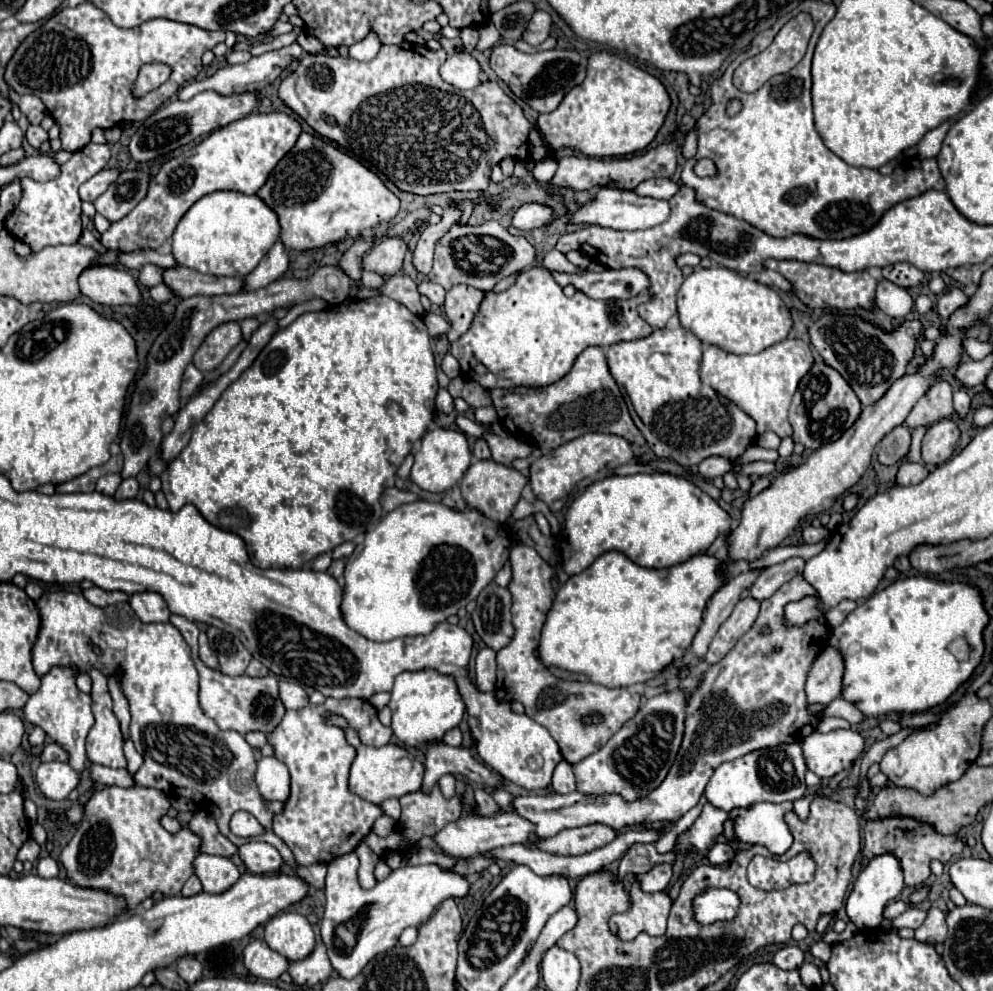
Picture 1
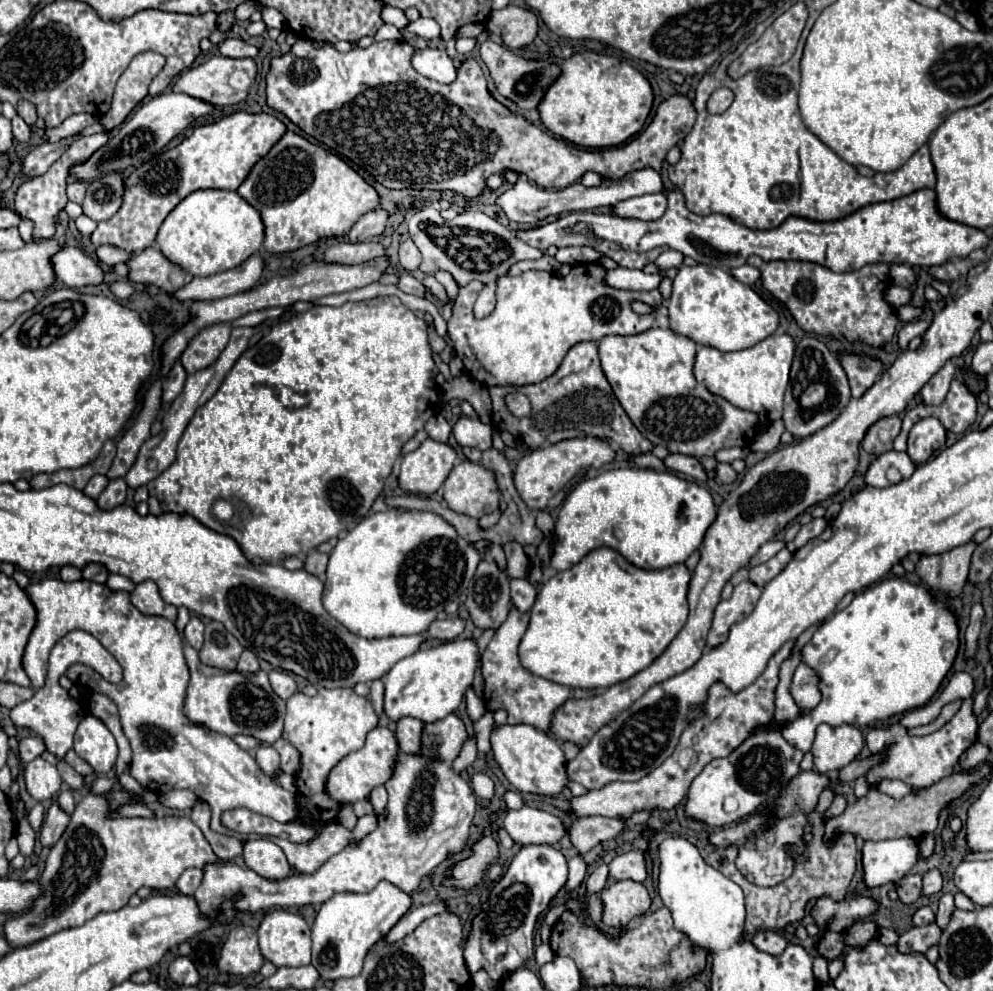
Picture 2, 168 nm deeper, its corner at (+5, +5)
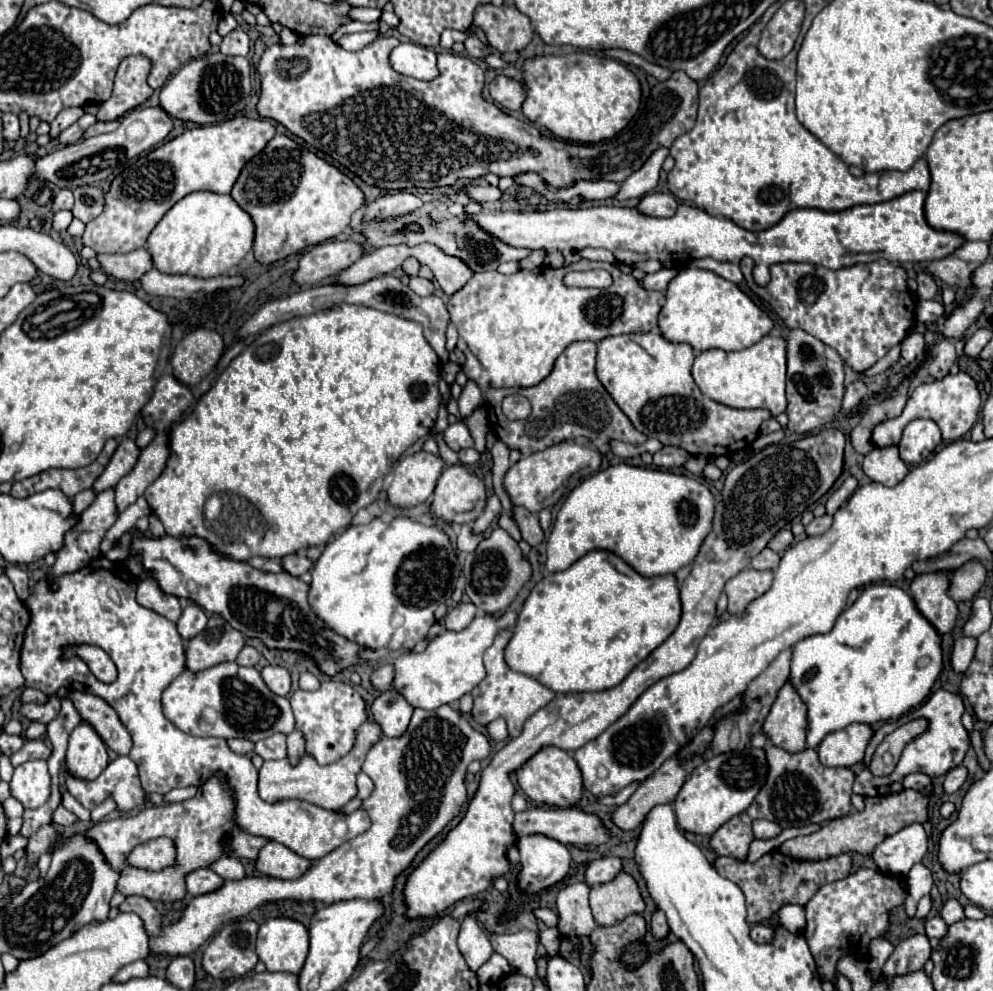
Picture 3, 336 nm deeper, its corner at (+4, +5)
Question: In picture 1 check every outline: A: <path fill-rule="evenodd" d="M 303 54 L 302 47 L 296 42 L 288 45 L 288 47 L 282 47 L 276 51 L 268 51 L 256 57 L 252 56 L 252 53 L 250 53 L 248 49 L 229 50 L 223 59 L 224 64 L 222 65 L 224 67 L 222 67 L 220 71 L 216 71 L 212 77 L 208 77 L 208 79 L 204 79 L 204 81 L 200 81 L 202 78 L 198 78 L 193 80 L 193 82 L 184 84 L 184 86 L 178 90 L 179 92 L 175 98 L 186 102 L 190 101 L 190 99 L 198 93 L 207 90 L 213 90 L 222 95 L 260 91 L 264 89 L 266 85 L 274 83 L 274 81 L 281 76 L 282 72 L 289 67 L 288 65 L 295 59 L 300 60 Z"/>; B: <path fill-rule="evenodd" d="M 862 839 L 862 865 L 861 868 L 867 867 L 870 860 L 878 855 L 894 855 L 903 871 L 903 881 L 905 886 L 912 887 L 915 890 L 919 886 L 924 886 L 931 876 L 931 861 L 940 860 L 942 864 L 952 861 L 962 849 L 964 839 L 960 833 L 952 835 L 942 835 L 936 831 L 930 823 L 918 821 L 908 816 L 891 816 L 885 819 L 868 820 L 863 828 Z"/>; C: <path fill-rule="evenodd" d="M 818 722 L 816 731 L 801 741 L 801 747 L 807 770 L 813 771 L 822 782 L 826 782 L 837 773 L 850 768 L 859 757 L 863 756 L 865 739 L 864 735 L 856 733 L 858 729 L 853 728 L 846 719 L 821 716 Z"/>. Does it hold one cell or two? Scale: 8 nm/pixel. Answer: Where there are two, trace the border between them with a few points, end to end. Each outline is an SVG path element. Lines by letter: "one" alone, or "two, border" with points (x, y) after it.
A: two, border (253, 56), (247, 61), (238, 64), (224, 63)
B: one
C: two, border (853, 728), (838, 728), (827, 732), (816, 731)

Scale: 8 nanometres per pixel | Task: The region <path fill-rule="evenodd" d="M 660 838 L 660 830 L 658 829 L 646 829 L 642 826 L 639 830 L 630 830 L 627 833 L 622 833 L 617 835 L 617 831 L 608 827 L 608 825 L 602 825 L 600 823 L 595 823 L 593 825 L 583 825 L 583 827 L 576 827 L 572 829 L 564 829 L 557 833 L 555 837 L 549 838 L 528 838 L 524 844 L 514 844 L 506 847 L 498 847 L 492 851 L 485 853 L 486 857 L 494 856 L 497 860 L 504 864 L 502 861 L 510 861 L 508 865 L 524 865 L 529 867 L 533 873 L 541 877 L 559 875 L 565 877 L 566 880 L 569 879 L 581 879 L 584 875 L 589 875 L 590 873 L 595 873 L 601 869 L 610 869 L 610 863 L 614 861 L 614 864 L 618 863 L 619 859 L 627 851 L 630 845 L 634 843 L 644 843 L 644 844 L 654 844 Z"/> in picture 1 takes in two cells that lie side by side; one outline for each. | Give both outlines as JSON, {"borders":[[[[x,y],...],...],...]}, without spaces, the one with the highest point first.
{"borders":[[[[595,823],[583,825],[572,829],[564,829],[555,837],[549,838],[528,838],[524,846],[529,849],[540,849],[551,855],[575,856],[583,855],[610,843],[617,836],[617,831]]],[[[642,826],[639,830],[630,830],[627,831],[627,833],[618,834],[616,838],[607,845],[598,847],[598,849],[594,849],[593,851],[584,853],[583,855],[551,855],[550,853],[540,851],[540,849],[529,849],[523,844],[514,844],[506,847],[498,847],[497,849],[488,851],[488,853],[485,853],[485,856],[494,856],[494,858],[497,858],[497,860],[502,864],[504,864],[502,861],[510,861],[508,865],[524,865],[525,867],[529,867],[533,873],[536,873],[536,875],[541,877],[559,875],[561,877],[565,877],[566,880],[579,880],[581,877],[584,877],[584,875],[595,873],[596,871],[600,871],[604,868],[610,869],[610,867],[612,867],[610,866],[610,863],[612,863],[612,861],[614,861],[614,864],[618,863],[619,859],[623,854],[625,854],[630,845],[633,845],[634,843],[654,844],[659,840],[659,838],[660,830],[646,829]]]]}

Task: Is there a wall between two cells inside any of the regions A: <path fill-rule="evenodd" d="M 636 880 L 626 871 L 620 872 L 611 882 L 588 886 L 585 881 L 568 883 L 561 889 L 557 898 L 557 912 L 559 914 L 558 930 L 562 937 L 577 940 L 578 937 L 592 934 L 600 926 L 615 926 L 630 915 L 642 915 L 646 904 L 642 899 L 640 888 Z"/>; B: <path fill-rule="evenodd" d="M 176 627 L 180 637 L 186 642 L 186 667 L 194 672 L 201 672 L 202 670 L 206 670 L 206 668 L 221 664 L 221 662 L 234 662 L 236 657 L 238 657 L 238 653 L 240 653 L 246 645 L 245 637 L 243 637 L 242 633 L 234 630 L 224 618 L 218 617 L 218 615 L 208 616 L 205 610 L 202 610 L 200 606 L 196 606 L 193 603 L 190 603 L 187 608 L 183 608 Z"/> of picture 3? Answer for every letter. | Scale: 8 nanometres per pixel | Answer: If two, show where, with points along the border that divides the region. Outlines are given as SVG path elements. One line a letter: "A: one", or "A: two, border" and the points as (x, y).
A: two, border (591, 887), (588, 894), (588, 903), (596, 925)
B: two, border (209, 616), (205, 628), (186, 642)

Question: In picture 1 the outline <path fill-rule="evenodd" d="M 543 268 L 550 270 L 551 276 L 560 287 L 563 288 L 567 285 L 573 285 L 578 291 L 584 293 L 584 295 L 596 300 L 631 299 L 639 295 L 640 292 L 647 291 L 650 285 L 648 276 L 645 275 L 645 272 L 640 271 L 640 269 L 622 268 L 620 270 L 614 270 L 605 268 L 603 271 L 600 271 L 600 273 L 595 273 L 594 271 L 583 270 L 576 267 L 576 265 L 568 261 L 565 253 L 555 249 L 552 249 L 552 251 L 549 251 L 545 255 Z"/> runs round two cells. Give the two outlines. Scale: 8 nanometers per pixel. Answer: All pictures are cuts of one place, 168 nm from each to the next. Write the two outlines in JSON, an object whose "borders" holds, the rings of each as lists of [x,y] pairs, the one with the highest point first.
{"borders":[[[[552,249],[543,259],[543,268],[553,271],[561,271],[565,273],[583,273],[583,269],[576,267],[568,261],[566,254],[561,251]]],[[[605,268],[600,273],[583,270],[583,273],[565,273],[550,270],[560,287],[573,285],[578,291],[596,300],[625,300],[648,290],[650,281],[645,272],[635,268],[614,270]]]]}

